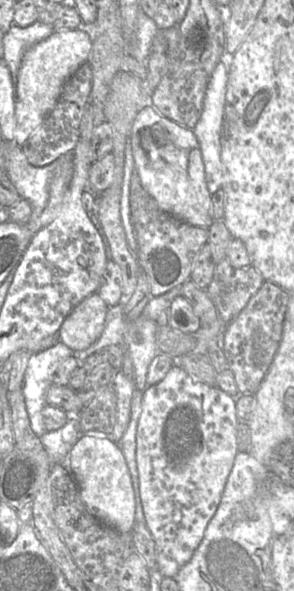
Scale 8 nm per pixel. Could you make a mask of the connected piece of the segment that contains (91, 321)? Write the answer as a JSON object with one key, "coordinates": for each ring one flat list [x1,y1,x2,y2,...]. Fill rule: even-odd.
{"coordinates":[[93,293,82,300,62,323,59,340,73,351,85,350,101,335,109,307]]}

